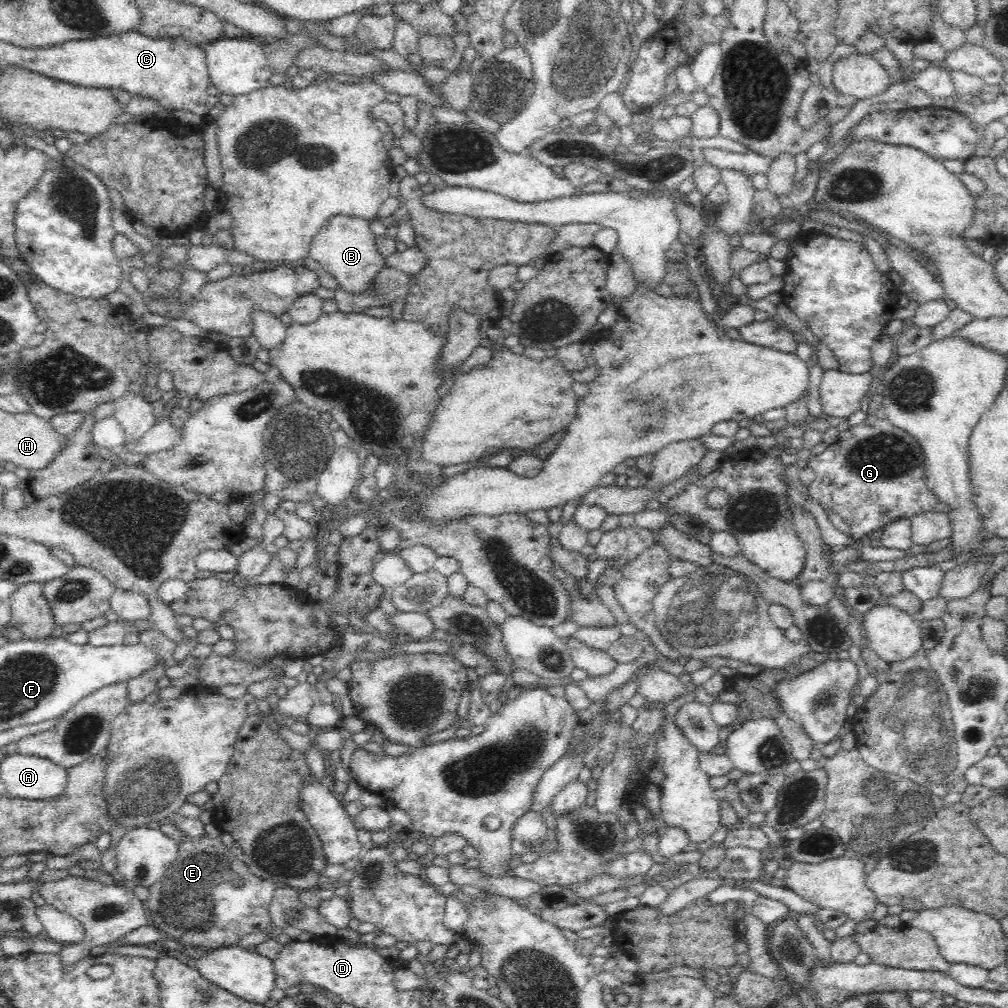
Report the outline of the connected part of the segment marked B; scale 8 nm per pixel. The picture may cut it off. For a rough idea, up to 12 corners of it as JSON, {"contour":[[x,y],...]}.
{"contour":[[334,216],[314,259],[349,295],[373,293],[388,267],[370,222]]}

